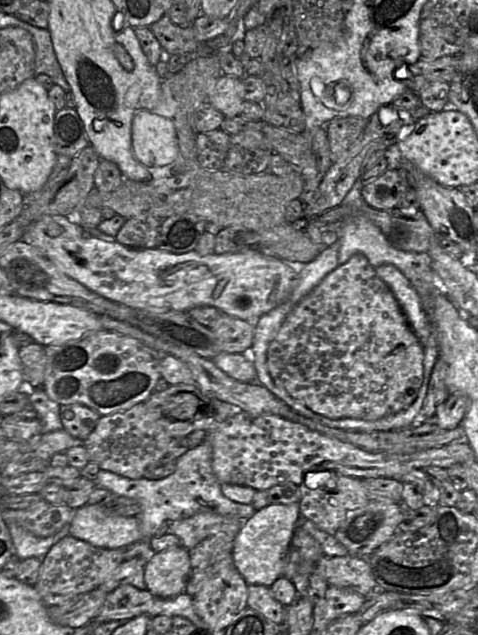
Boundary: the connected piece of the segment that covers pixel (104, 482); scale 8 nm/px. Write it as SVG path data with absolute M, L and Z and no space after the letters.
M208 437L199 446L188 450L176 459L175 471L166 478L130 479L100 469L94 482L98 487L106 488L117 496L131 498L139 503L141 512L137 518L143 541L149 541L154 537L155 530L166 520L176 521L201 512L248 520L255 512L269 505L266 490L256 490L251 505L233 502L223 495L222 483L212 469L212 445Z

